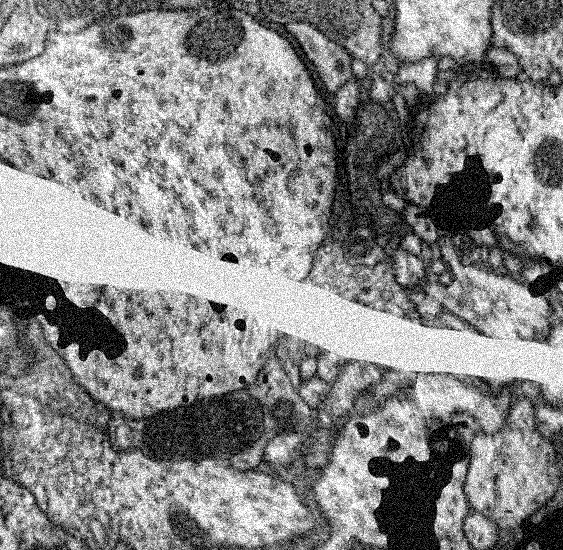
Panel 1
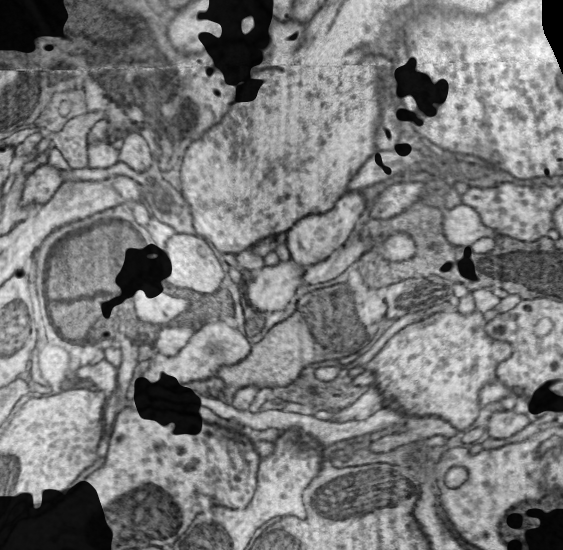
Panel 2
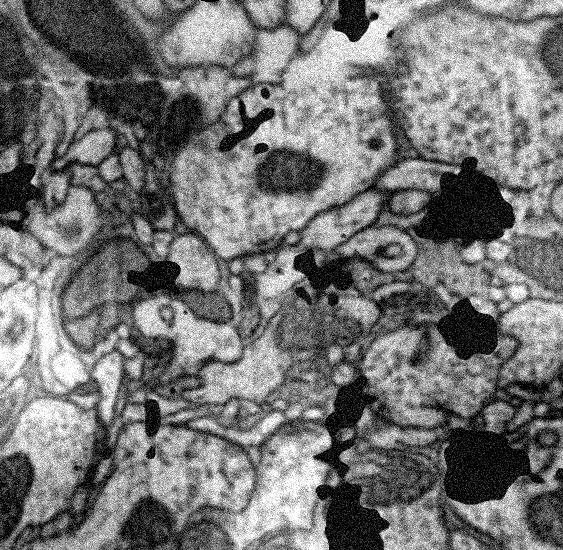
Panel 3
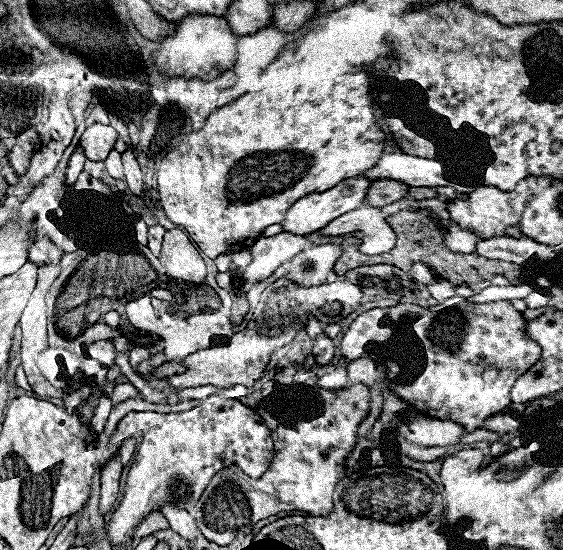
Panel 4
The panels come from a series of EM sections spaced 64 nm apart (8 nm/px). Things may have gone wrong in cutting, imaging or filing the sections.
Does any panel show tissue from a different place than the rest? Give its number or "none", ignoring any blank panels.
1

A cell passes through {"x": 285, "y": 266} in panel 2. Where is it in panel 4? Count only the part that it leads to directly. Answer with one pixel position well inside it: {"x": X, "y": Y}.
{"x": 269, "y": 252}

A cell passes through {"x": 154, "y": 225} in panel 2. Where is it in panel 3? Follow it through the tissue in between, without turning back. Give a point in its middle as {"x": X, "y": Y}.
{"x": 161, "y": 242}

